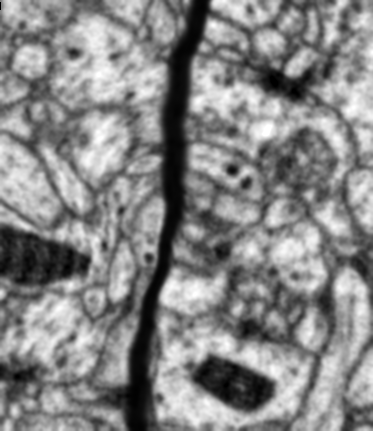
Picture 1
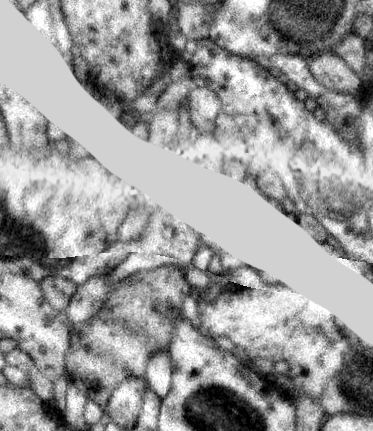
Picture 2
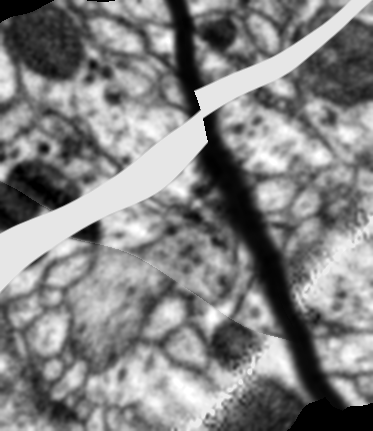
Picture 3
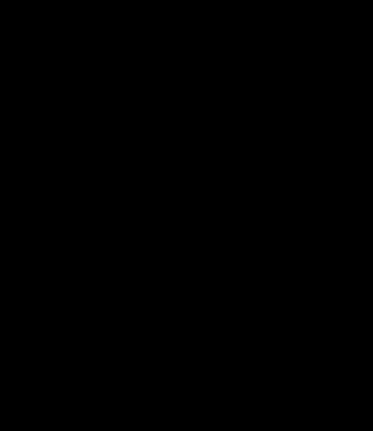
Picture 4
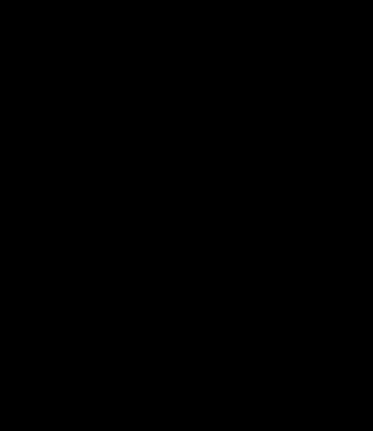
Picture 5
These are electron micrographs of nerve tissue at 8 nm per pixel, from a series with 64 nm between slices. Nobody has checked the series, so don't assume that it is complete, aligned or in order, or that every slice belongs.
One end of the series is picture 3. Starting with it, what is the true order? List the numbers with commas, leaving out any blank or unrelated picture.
3, 2, 1

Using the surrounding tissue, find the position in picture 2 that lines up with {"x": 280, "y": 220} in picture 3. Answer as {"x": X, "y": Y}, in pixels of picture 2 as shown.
{"x": 178, "y": 101}

